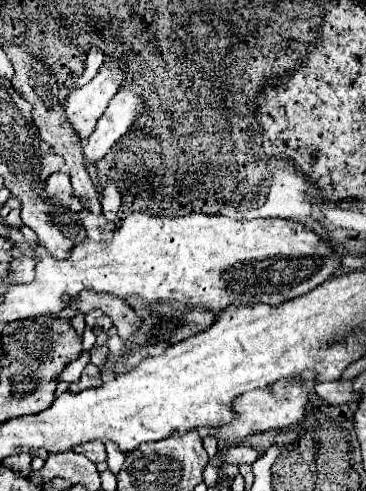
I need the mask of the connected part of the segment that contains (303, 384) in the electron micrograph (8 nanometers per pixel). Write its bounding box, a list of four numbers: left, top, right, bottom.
[214,370,326,446]

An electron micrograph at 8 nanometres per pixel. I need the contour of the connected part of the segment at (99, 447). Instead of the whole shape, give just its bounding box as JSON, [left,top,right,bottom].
[74,440,106,464]

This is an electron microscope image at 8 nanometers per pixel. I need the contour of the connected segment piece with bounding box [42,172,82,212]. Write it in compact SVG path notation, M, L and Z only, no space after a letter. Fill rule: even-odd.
M60 172L52 174L46 180L46 190L44 190L42 198L48 198L52 204L68 208L72 212L80 212L82 210L80 200L73 194L72 186L70 186L70 178L66 174L60 174Z

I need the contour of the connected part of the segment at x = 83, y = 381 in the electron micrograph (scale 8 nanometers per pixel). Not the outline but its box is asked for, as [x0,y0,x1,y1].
[68,364,102,392]

